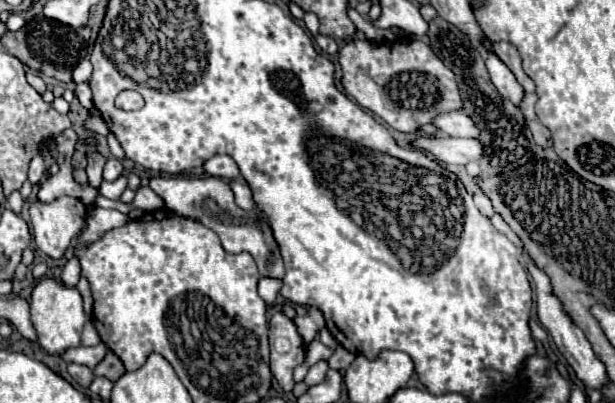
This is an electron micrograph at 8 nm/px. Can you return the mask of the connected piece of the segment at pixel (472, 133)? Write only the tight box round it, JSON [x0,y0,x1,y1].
[432,111,480,137]

